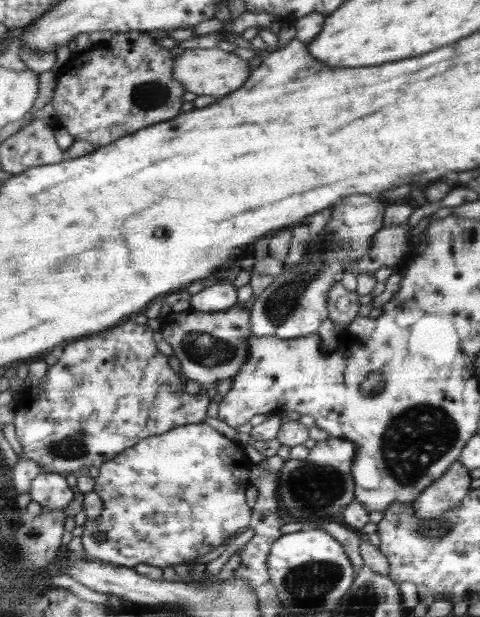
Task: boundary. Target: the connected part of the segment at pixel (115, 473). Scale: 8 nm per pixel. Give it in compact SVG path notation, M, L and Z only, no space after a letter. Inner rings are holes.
M207 423L184 425L145 438L99 466L93 490L102 499L103 508L96 520L83 524L83 552L88 559L94 557L128 568L146 563L161 569L174 564L195 563L215 555L214 548L224 538L252 522L245 492L248 472L253 472L253 466L248 456L242 456L236 440L232 442ZM96 532L102 532L106 536L104 540L93 539L92 534Z

